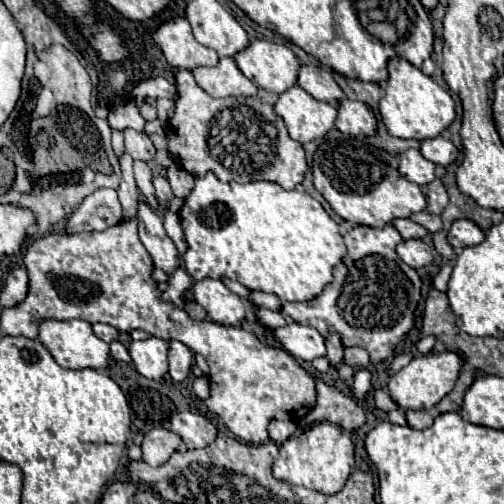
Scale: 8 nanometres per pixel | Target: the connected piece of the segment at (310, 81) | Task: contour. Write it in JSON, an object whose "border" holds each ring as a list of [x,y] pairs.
{"border":[[[300,65],[298,85],[304,91],[308,91],[314,99],[320,99],[326,103],[338,103],[344,97],[342,89],[336,85],[330,71],[318,65]]]}

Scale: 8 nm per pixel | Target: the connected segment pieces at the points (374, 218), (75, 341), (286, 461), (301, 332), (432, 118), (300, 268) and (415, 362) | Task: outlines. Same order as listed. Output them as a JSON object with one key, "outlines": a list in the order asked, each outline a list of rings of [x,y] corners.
{"outlines":[[[[356,137],[324,139],[314,153],[312,173],[316,191],[342,219],[354,225],[384,227],[398,217],[410,217],[426,209],[426,195],[398,173],[398,159]]],[[[46,319],[38,325],[38,339],[50,351],[54,361],[66,369],[108,369],[110,365],[110,349],[108,343],[98,339],[88,321],[70,319],[70,321],[54,321]]],[[[322,421],[308,429],[304,429],[300,435],[292,435],[280,445],[280,455],[274,461],[274,477],[292,485],[302,485],[312,491],[320,491],[326,495],[338,493],[350,471],[354,467],[354,445],[350,437],[342,433],[342,429],[334,423]]],[[[290,321],[286,327],[276,329],[272,337],[296,359],[302,359],[310,363],[312,359],[326,355],[324,337],[310,325],[300,325],[296,321]]],[[[392,57],[388,61],[388,87],[380,101],[380,117],[392,137],[400,139],[428,139],[438,137],[456,119],[456,103],[452,95],[436,81],[424,75],[418,67],[410,65],[404,57]]],[[[206,173],[204,177],[196,179],[196,185],[184,199],[178,217],[184,229],[184,243],[188,247],[182,255],[182,261],[186,271],[196,281],[204,277],[228,277],[242,283],[250,291],[274,293],[282,299],[282,303],[314,299],[332,281],[334,265],[346,255],[346,245],[338,225],[320,203],[306,191],[286,191],[272,181],[222,183],[218,177],[214,177],[214,173]]],[[[452,351],[416,355],[404,369],[400,369],[398,373],[394,373],[390,377],[388,393],[390,393],[392,401],[404,411],[408,411],[408,409],[412,409],[412,411],[430,409],[454,389],[460,367],[462,367],[462,359],[460,359],[460,355],[456,355]]]]}

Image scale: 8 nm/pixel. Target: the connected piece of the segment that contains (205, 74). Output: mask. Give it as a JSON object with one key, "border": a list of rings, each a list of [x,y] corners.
{"border":[[[220,57],[214,67],[198,67],[192,69],[196,83],[216,99],[222,97],[240,97],[240,95],[256,95],[258,87],[244,77],[244,73],[236,67],[232,57]]]}

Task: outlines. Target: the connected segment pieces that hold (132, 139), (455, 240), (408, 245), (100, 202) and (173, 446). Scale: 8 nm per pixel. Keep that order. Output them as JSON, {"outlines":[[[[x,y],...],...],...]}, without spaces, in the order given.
{"outlines":[[[[126,129],[124,131],[126,135],[126,149],[128,153],[132,155],[132,159],[140,159],[140,161],[154,161],[156,157],[156,149],[152,145],[152,141],[144,135],[144,133],[138,133],[134,129]]],[[[458,219],[452,223],[452,229],[448,233],[448,243],[454,249],[462,249],[468,245],[478,245],[484,241],[484,233],[480,231],[480,227],[470,221],[470,219]]],[[[410,239],[410,241],[402,241],[398,247],[396,247],[396,253],[398,257],[408,263],[410,267],[414,269],[420,269],[420,267],[426,267],[432,263],[432,253],[430,253],[430,245],[420,241],[420,239]]],[[[98,189],[88,195],[70,215],[66,231],[102,231],[122,221],[122,207],[116,189]]],[[[156,427],[144,435],[142,441],[142,461],[148,465],[162,465],[180,447],[182,439],[164,427]]]]}

